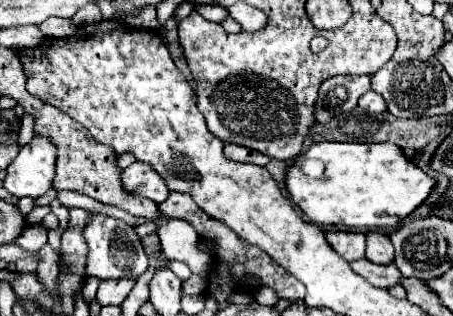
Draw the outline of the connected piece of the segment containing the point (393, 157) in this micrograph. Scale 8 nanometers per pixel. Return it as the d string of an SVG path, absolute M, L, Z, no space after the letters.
M313 143L287 167L285 187L315 225L391 229L429 197L435 181L393 143Z

